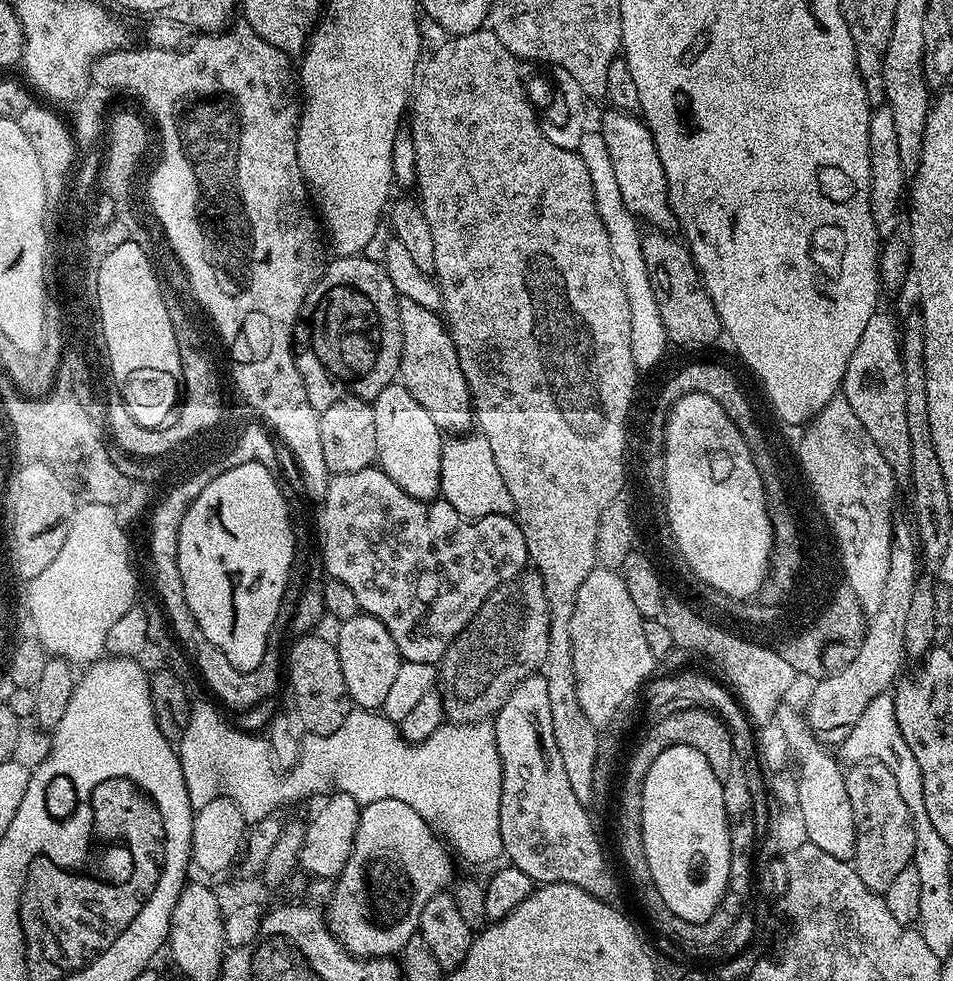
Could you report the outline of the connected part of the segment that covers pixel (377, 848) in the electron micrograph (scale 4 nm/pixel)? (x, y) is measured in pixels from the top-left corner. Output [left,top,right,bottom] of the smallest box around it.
[326,798,453,957]

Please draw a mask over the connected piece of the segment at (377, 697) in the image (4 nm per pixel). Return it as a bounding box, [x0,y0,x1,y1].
[334,614,402,710]

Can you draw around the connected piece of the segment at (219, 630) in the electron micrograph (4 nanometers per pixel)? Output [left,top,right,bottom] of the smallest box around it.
[178,460,296,672]

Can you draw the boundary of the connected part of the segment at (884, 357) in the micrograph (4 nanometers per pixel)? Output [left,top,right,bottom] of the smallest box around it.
[842,310,910,485]

